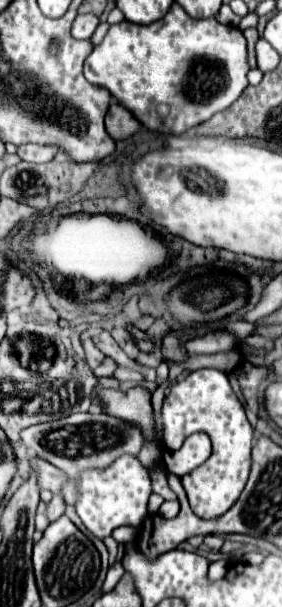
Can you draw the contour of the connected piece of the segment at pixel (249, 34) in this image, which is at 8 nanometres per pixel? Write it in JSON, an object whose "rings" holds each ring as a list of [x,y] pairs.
{"rings":[[[246,28],[246,30],[244,30],[244,36],[246,36],[246,40],[248,40],[248,62],[250,62],[250,66],[254,68],[254,66],[256,66],[255,46],[260,36],[258,36],[256,28]]]}

